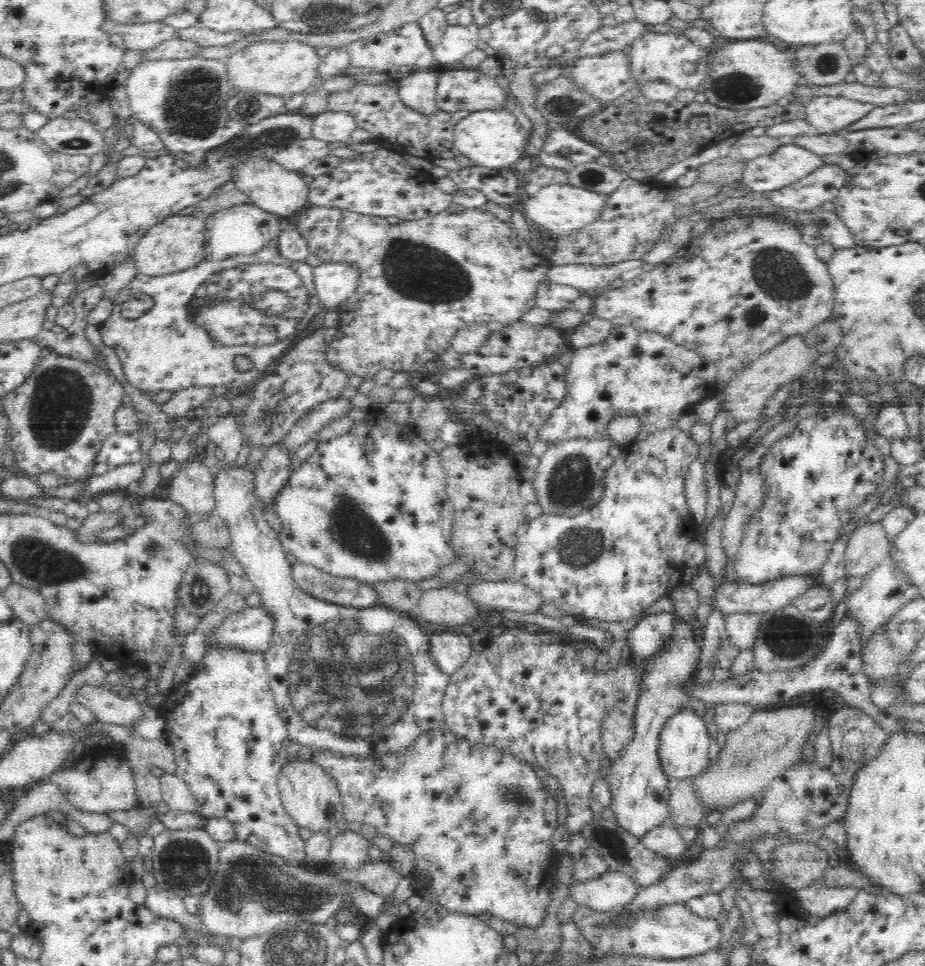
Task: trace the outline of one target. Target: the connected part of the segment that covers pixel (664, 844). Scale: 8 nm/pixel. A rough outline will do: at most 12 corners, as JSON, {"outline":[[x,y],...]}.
{"outline":[[670,823],[652,828],[641,838],[649,850],[668,861],[688,848]]}

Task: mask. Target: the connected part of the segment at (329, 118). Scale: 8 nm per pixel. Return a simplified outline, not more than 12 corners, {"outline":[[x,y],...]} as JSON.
{"outline":[[347,112],[314,114],[320,142],[350,143],[360,136]]}

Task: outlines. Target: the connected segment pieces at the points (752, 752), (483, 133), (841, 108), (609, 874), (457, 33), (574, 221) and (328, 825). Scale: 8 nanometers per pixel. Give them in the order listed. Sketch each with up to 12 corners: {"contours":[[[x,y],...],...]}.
{"contours":[[[757,709],[689,778],[709,810],[757,798],[802,758],[822,713]],[[477,110],[454,125],[454,150],[512,168],[529,142],[510,110]],[[844,97],[805,101],[810,134],[838,134],[877,106]],[[608,870],[573,882],[576,904],[618,911],[639,891],[626,873]],[[448,25],[432,46],[437,69],[482,46],[478,28]],[[549,184],[522,196],[522,214],[548,237],[594,224],[608,194]],[[312,760],[279,774],[285,811],[312,833],[344,819],[338,786]]]}

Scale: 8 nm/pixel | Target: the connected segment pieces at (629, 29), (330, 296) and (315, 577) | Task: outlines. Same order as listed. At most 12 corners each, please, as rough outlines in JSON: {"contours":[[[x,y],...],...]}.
{"contours":[[[636,19],[603,24],[584,38],[581,58],[620,51],[652,26]],[[348,262],[314,268],[322,306],[340,308],[359,286],[362,270]],[[298,560],[300,590],[354,608],[380,600],[368,583],[332,576]]]}

